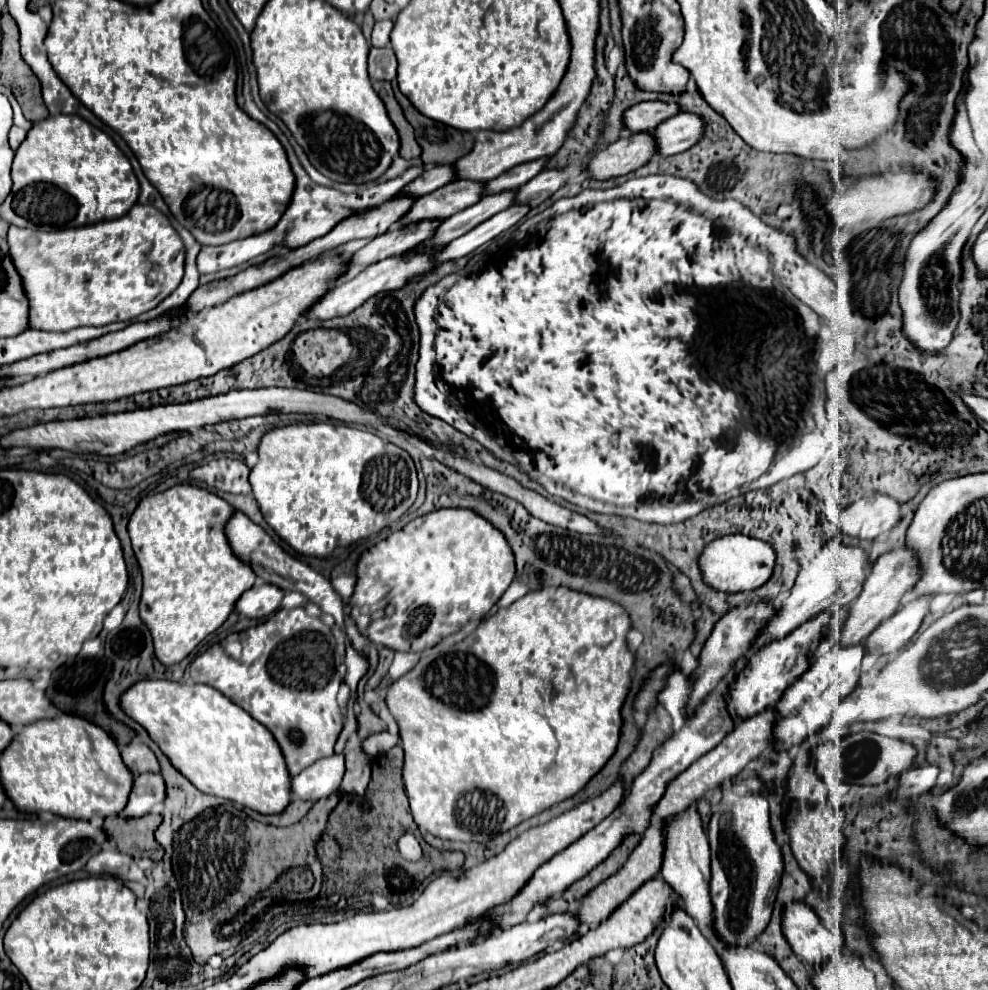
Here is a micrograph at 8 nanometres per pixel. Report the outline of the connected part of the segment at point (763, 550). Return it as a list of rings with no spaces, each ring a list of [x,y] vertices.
[[[730,534],[730,536],[722,536],[708,542],[708,546],[704,546],[698,558],[702,580],[710,588],[718,592],[726,592],[726,594],[748,592],[748,590],[756,590],[764,586],[774,572],[774,562],[776,562],[776,550],[772,548],[772,544],[752,536],[744,536],[744,534],[734,534],[734,536]]]

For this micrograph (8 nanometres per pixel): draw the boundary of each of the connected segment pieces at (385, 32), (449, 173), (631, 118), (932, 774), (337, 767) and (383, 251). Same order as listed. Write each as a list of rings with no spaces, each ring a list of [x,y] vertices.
[[[380,20],[374,24],[374,30],[372,30],[372,46],[376,48],[384,48],[390,44],[390,32],[392,32],[392,26],[394,22],[392,20]]]
[[[434,166],[434,168],[424,170],[418,176],[418,180],[412,180],[404,190],[400,190],[398,196],[422,198],[424,194],[430,194],[452,180],[454,180],[454,168],[452,166]]]
[[[640,102],[626,110],[622,116],[622,124],[632,134],[654,130],[658,124],[668,120],[670,116],[678,114],[678,106],[664,104],[664,102]]]
[[[922,766],[922,768],[914,768],[906,774],[900,776],[900,798],[902,796],[920,796],[924,792],[928,792],[934,784],[936,784],[936,778],[940,774],[940,768],[938,766]]]
[[[342,754],[322,758],[318,762],[314,762],[314,766],[308,766],[306,770],[302,770],[302,774],[292,778],[292,782],[290,782],[292,798],[316,802],[324,796],[330,796],[336,790],[340,790],[342,776],[344,776]]]
[[[420,222],[404,228],[390,228],[386,234],[376,236],[364,248],[354,252],[354,256],[348,260],[348,272],[344,272],[340,278],[350,278],[350,272],[354,276],[370,264],[376,264],[390,256],[404,254],[404,250],[410,250],[412,246],[418,246],[418,242],[430,238],[438,224],[440,222]]]

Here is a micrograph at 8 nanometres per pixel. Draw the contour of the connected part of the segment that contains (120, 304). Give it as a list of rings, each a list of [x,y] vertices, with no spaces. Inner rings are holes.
[[[136,203],[122,218],[58,232],[10,226],[8,246],[12,262],[22,278],[26,298],[30,300],[28,328],[36,330],[66,332],[78,326],[106,326],[118,320],[132,320],[158,306],[176,290],[184,276],[184,244],[178,232],[170,226],[168,218],[151,204]]]

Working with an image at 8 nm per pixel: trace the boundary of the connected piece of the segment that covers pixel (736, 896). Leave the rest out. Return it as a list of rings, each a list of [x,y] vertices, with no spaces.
[[[722,784],[718,812],[710,818],[708,840],[712,854],[712,904],[714,930],[718,938],[732,946],[754,944],[756,936],[768,926],[774,908],[784,860],[770,826],[768,798],[760,792],[734,794],[734,784]]]

